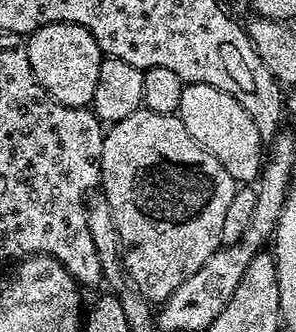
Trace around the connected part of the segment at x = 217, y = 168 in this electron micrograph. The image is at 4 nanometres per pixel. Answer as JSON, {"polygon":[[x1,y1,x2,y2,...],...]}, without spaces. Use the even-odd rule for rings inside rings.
{"polygon":[[142,106,130,114,130,118,122,118,105,131,100,188,118,226,124,271,146,299,153,302,168,300,194,270,201,268,210,254,222,247,222,221,226,219,226,209,237,187,236,181,226,174,222,162,190,138,190,130,186,130,179,115,158,114]]}

